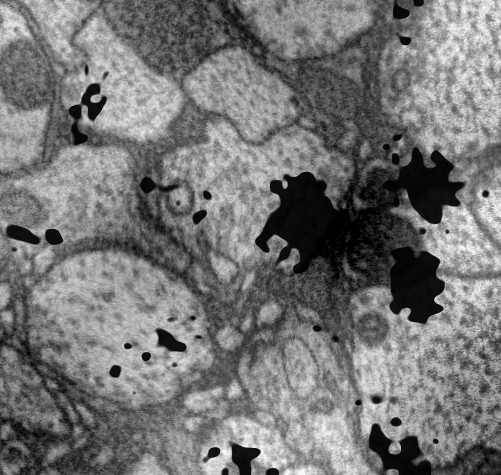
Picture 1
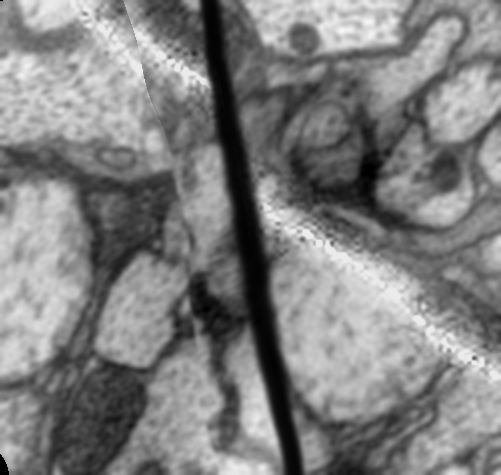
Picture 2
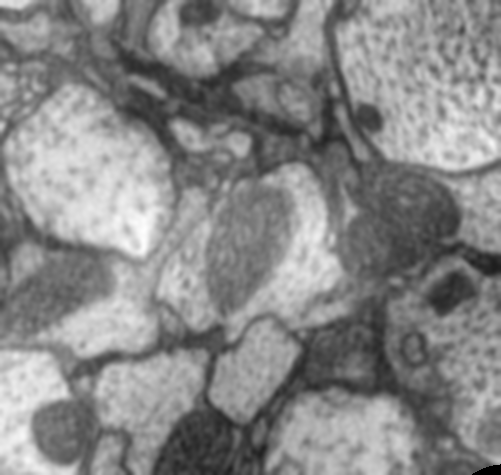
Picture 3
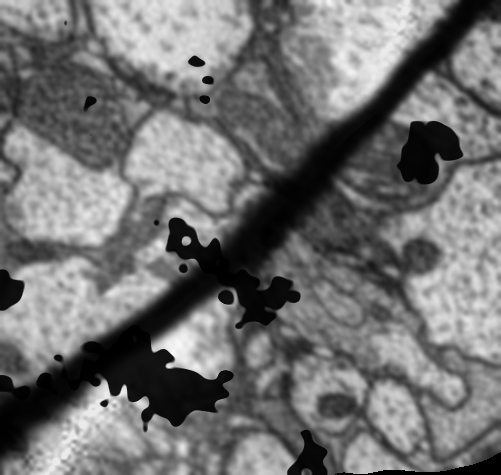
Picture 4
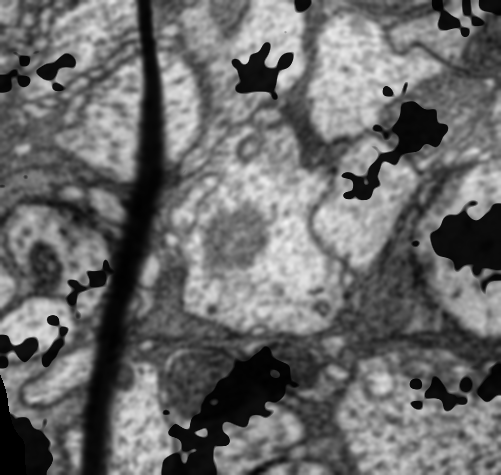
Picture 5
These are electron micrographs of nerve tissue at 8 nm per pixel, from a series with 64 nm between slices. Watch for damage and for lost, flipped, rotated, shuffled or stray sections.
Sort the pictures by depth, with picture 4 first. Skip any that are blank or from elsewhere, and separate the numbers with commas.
4, 1, 5, 2, 3

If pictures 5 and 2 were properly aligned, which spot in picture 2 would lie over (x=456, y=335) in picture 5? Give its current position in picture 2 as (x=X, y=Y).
(x=77, y=186)

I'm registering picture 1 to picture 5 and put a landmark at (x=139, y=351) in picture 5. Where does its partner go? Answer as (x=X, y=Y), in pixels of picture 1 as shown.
(x=344, y=308)

